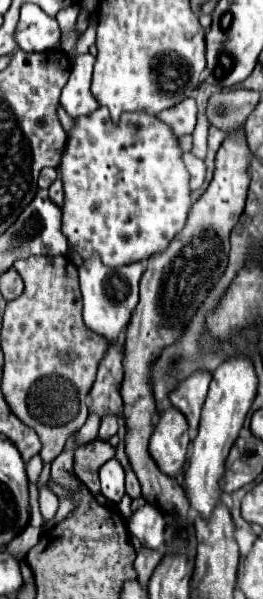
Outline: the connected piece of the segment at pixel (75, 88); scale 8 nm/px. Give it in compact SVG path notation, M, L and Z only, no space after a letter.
M80 54L76 56L72 64L72 74L68 84L62 88L60 104L68 112L72 120L80 116L88 116L98 108L96 98L90 92L90 80L92 80L92 66L94 66L92 54Z

